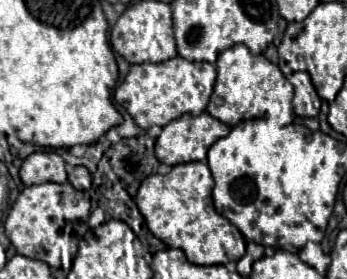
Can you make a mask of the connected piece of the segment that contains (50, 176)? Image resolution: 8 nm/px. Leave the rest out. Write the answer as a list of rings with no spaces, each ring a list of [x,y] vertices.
[[[34,152],[20,168],[22,182],[44,184],[44,182],[66,182],[66,162],[56,152]]]

